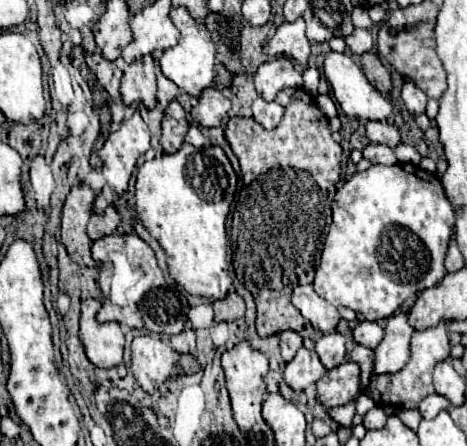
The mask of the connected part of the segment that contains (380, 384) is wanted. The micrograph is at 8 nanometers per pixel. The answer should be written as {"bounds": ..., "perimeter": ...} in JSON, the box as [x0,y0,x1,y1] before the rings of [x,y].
{"bounds":[367,323,449,409],"perimeter":[[[439,323],[439,325],[423,329],[423,331],[415,331],[411,337],[411,359],[407,361],[407,365],[397,373],[373,375],[369,381],[369,387],[367,387],[369,397],[373,397],[377,405],[391,403],[401,409],[417,409],[421,399],[435,391],[433,381],[431,381],[435,363],[439,363],[447,357],[449,357],[449,337],[447,337],[445,323]]]}

